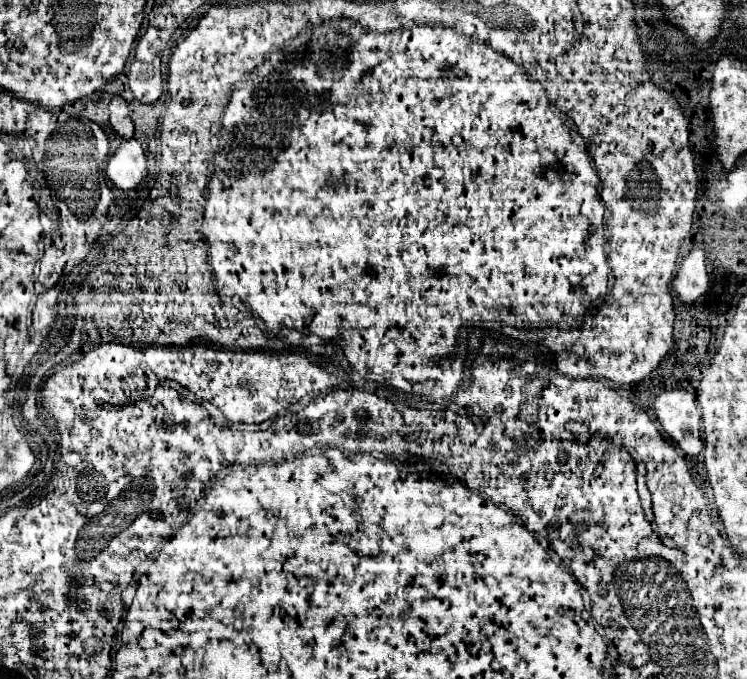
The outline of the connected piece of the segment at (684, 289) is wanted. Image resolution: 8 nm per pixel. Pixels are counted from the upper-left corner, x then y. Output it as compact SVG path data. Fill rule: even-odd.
M692 241L678 273L672 283L674 293L682 303L694 303L702 293L706 293L710 283L710 275L706 271L706 255L704 245Z

